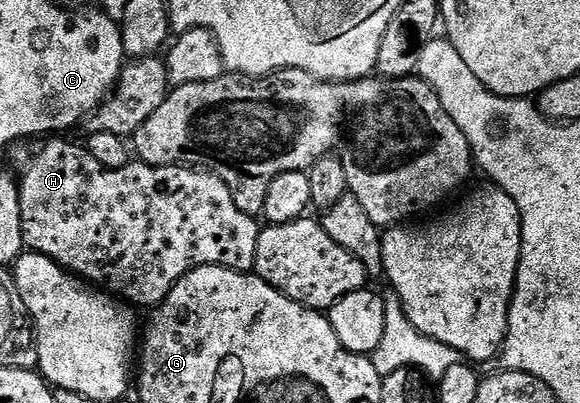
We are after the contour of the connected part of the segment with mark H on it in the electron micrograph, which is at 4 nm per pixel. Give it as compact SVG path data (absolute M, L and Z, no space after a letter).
M50 138L46 142L47 144L39 150L38 157L27 166L26 173L21 173L18 186L24 242L29 251L39 252L52 258L61 268L83 281L121 298L131 306L137 306L139 309L141 309L140 307L146 308L145 310L162 304L164 298L168 298L172 286L176 286L176 282L180 282L180 278L184 278L184 274L188 274L200 266L224 266L245 273L249 273L253 269L256 262L256 242L260 231L259 221L255 217L244 214L244 210L240 210L240 206L236 206L228 186L224 186L221 178L215 176L214 173L199 170L193 166L173 164L157 168L141 162L125 164L120 170L108 170L104 166L100 166L100 162L96 162L96 158L92 158L92 154L88 154L88 150L81 143L69 144L66 138Z

